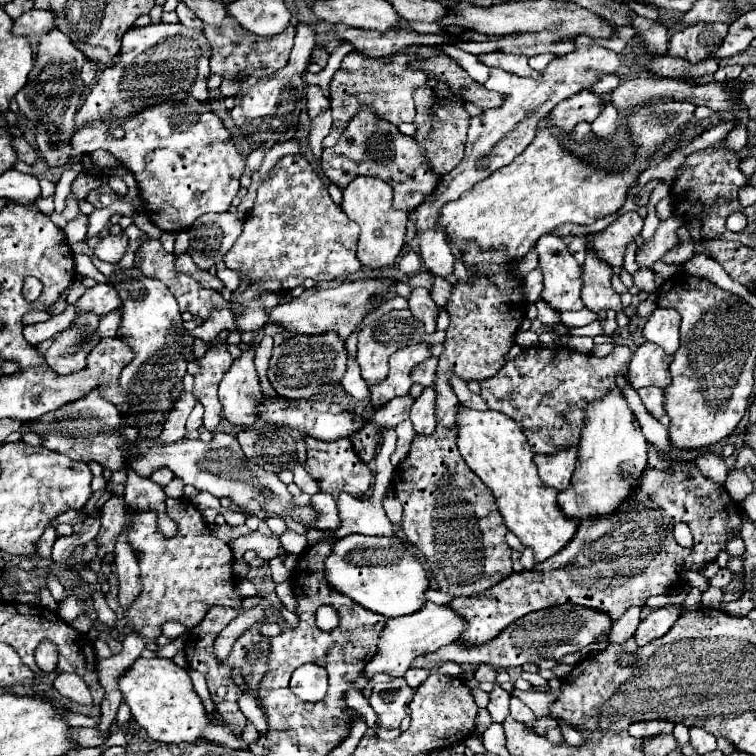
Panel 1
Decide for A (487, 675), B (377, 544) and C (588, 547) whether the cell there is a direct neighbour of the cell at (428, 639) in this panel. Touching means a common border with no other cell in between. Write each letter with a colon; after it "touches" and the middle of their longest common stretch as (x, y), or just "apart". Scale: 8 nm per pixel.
A: apart
B: touches (408, 614)
C: touches (462, 617)

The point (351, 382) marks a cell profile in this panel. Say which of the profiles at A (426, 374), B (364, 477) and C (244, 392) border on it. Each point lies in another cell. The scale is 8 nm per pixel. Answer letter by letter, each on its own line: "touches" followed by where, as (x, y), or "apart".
A: apart
B: apart
C: apart

